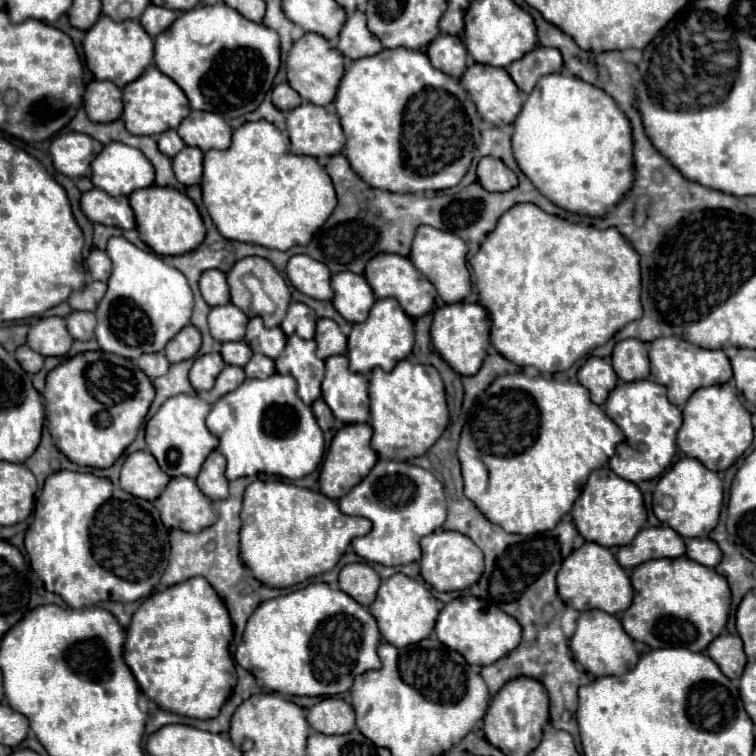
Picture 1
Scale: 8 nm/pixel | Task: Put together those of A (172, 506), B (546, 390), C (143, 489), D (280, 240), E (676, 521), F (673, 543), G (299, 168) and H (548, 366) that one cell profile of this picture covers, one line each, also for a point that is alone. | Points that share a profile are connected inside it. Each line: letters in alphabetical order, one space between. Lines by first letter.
A
B
C
D G
E
F
H

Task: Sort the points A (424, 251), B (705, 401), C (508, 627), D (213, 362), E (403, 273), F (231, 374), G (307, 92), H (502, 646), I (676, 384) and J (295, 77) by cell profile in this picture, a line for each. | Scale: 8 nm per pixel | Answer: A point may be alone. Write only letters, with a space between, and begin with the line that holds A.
A
B
C H
D
E
F
G J
I

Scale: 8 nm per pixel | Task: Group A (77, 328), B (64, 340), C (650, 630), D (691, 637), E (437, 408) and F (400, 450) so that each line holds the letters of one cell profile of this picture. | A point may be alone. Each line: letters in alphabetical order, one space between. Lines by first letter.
A
B
C D
E F

